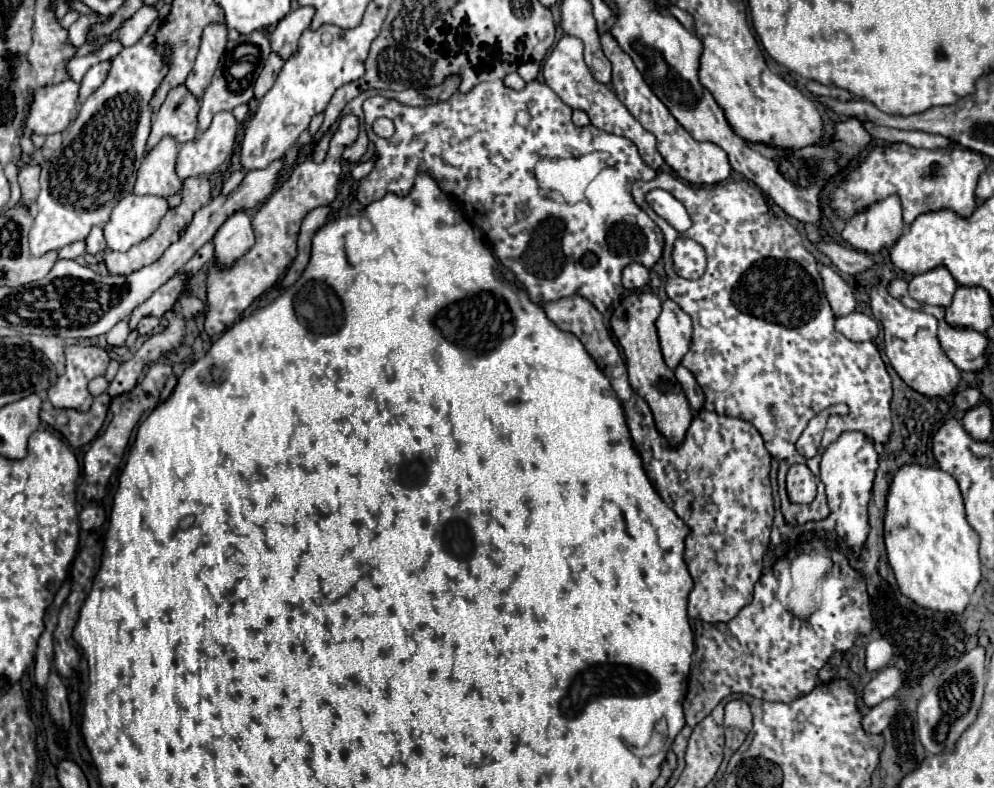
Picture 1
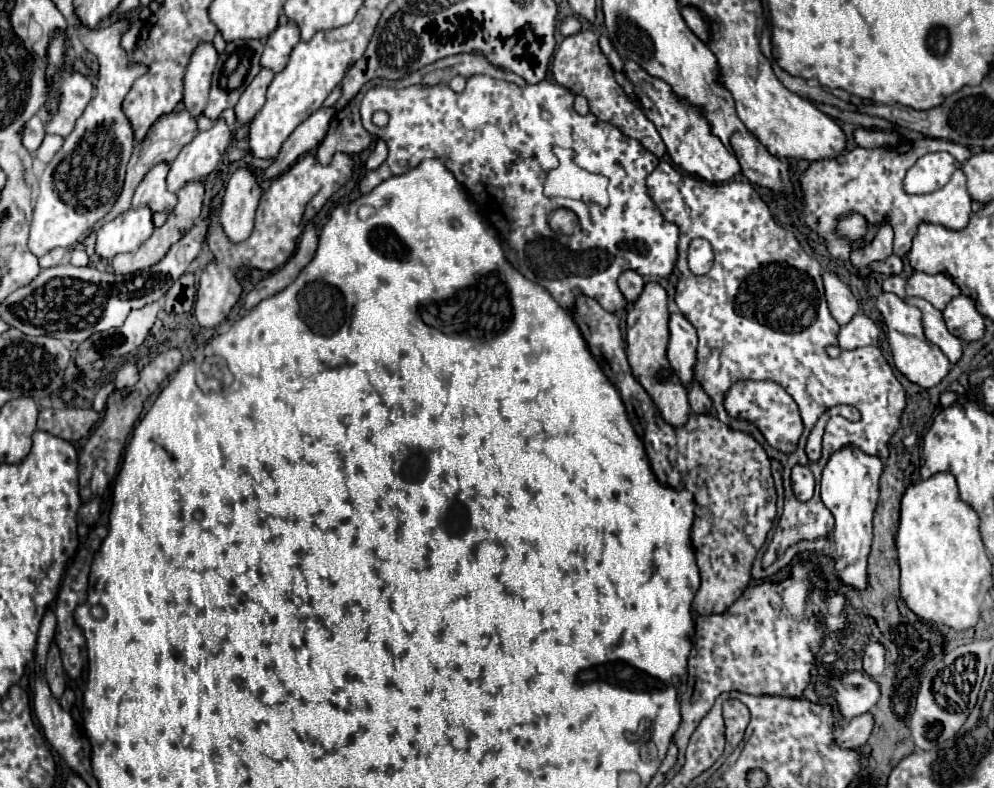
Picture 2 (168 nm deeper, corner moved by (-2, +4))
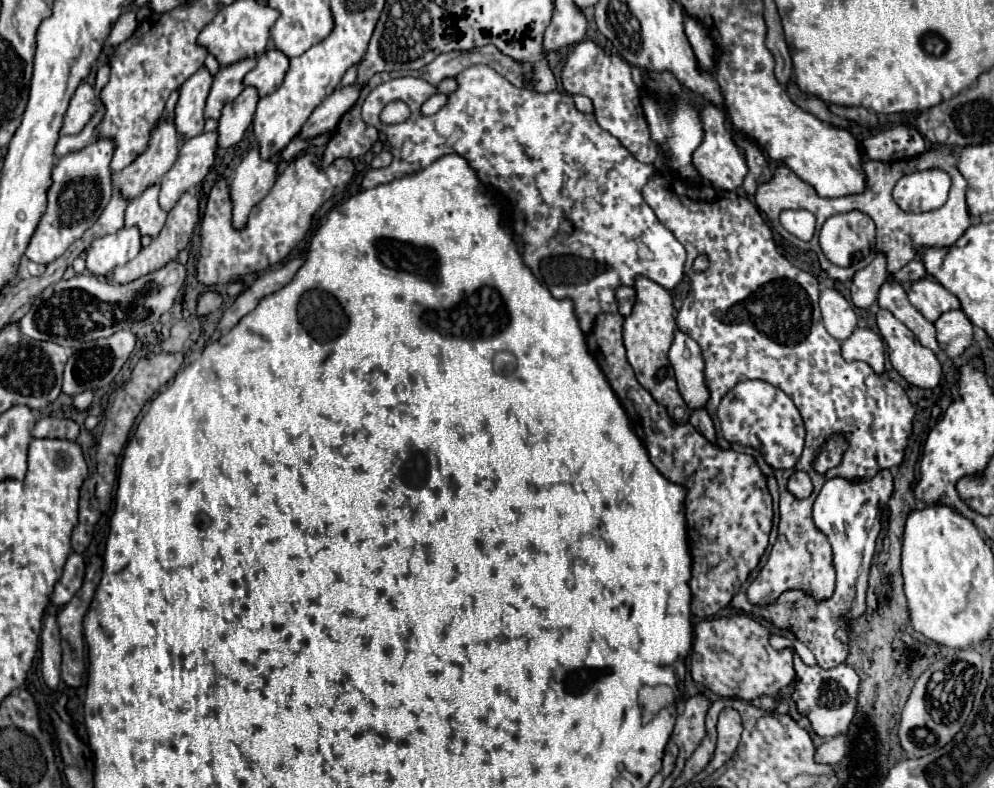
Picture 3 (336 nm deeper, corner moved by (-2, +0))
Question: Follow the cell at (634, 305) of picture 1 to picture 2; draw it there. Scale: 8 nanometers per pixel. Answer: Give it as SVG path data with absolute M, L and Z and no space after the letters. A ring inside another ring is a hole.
M648 282L640 294L640 298L632 304L626 318L626 354L632 366L636 380L644 386L644 390L652 396L654 404L658 406L662 418L672 426L684 426L690 416L688 392L678 380L676 372L672 370L666 358L668 346L668 296L666 290L658 282Z

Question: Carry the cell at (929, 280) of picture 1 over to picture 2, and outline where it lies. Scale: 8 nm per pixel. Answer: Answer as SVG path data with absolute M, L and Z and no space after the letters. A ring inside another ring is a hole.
M914 272L908 278L906 286L908 296L918 296L928 300L934 308L944 310L946 304L960 296L960 288L944 274L924 274L924 272Z

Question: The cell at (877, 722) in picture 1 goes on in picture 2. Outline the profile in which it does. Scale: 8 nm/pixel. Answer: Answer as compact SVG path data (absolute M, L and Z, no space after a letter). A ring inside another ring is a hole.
M870 712L858 716L858 718L852 718L844 728L842 732L836 736L836 742L840 748L846 748L846 750L856 750L860 748L862 744L866 744L870 732L872 732L872 726L874 726L874 718Z

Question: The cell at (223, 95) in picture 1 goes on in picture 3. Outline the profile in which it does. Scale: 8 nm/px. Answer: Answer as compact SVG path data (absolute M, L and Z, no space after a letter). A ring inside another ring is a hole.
M250 58L250 62L240 60L236 64L244 64L244 68L232 68L232 66L220 68L218 74L214 76L214 84L212 84L208 104L206 104L206 112L204 112L206 118L218 120L222 116L224 104L232 102L244 90L244 84L242 84L244 74L248 72L248 64L250 64L250 70L256 66L256 58Z

